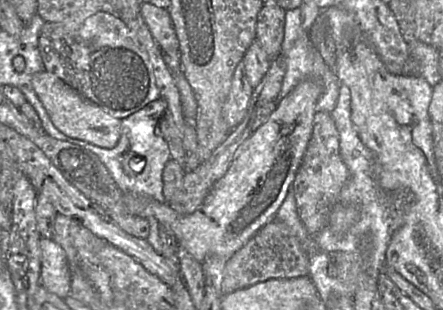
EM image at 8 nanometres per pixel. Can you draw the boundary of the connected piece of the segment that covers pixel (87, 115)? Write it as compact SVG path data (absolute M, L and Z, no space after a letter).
M46 70L33 74L32 87L53 125L63 134L102 148L113 148L120 137L120 120L83 98L59 77Z

